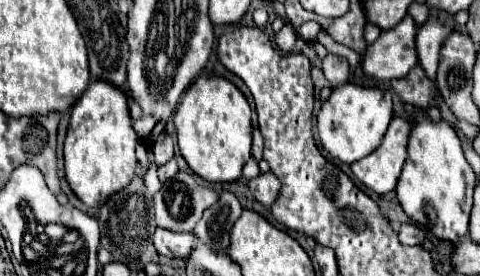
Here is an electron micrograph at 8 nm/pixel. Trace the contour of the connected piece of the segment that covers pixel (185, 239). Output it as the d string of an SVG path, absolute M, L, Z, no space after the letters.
M159 227L155 229L151 239L153 239L157 253L163 257L169 257L169 259L187 257L195 245L195 237L191 233L173 233L173 231L159 229Z

